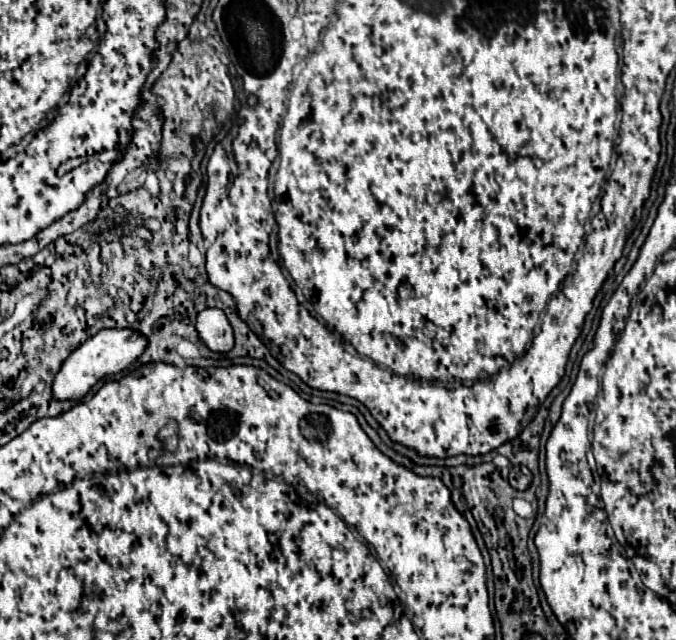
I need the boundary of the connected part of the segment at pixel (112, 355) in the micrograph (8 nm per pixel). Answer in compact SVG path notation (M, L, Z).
M101 329L97 335L89 337L79 349L75 349L67 361L63 363L61 371L53 381L53 397L55 399L81 399L97 381L107 375L119 373L127 369L137 357L143 355L147 347L147 337L133 329Z

